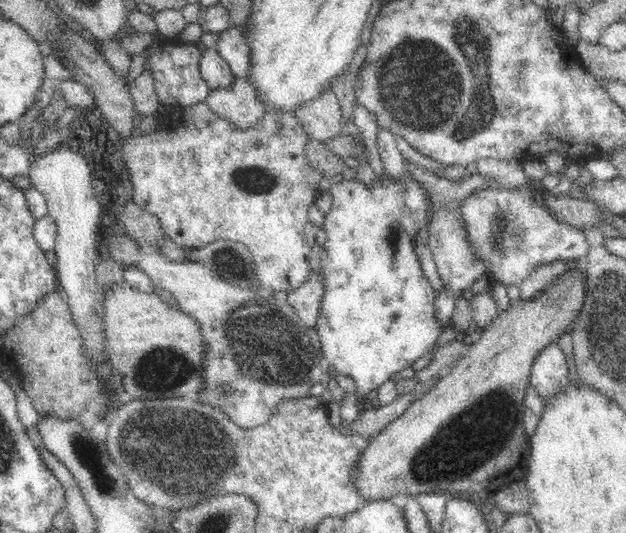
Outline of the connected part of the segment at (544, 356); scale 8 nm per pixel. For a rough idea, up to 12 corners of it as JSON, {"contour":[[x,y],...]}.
{"contour":[[557,343],[533,360],[530,385],[543,401],[568,382],[567,360]]}

